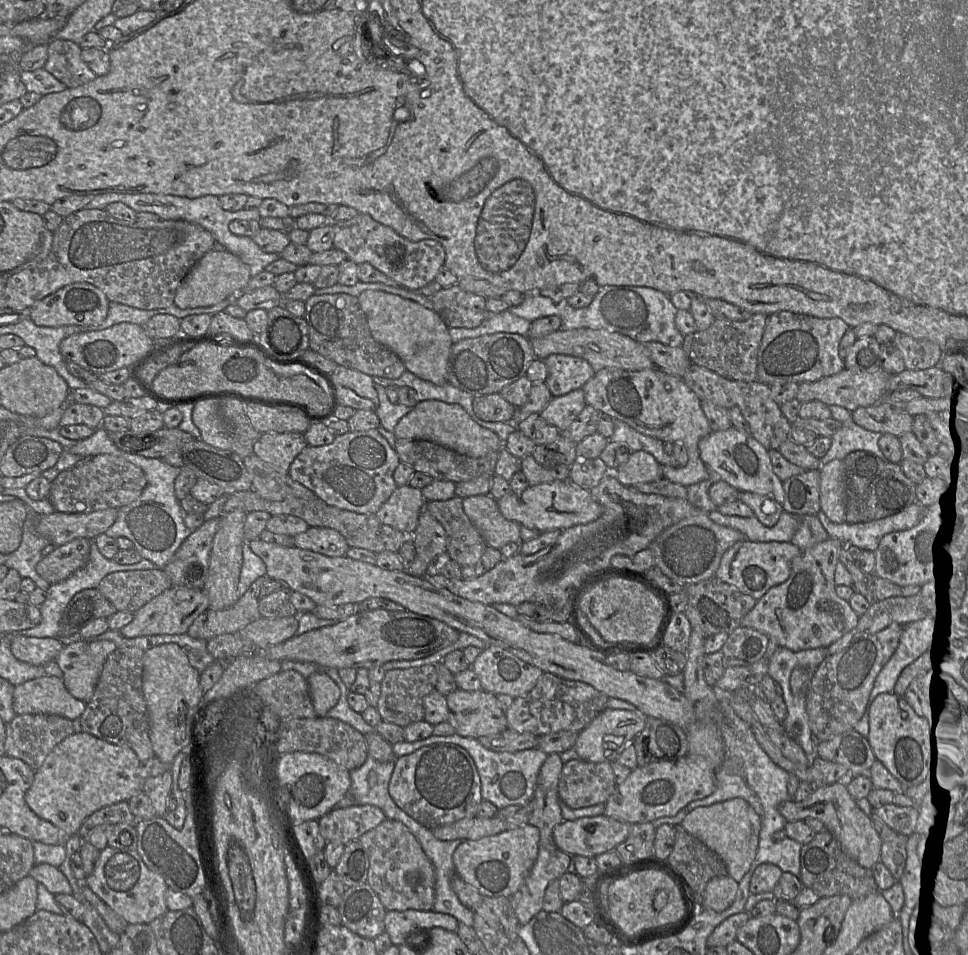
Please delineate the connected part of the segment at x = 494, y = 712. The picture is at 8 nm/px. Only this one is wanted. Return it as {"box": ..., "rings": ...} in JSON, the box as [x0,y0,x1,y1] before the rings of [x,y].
{"box":[446,688,508,739],"rings":[[[457,688],[446,699],[448,721],[460,736],[479,739],[508,728],[506,714],[490,692]]]}

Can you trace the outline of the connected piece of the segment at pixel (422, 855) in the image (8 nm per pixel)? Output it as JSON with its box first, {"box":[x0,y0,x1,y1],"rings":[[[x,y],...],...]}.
{"box":[359,818,435,911],"rings":[[[386,818],[359,837],[368,858],[367,883],[373,888],[387,911],[433,910],[435,869],[413,833],[402,822]]]}

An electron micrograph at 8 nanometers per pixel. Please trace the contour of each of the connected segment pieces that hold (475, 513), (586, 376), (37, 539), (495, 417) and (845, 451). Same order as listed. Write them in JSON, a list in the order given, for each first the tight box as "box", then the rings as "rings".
[{"box":[463,494,521,550],"rings":[[[489,494],[464,498],[463,510],[487,546],[500,550],[508,543],[521,544],[521,525],[507,520]]]},{"box":[543,354,595,397],"rings":[[[552,354],[543,361],[548,373],[545,383],[553,397],[582,389],[595,374],[591,365],[580,357]]]},{"box":[4,509,50,591],"rings":[[[29,509],[23,524],[22,540],[19,547],[6,555],[4,565],[15,569],[22,578],[30,578],[37,587],[46,591],[50,587],[36,571],[38,562],[44,557],[43,550],[49,541],[37,532],[38,515]]]},{"box":[473,393,517,422],"rings":[[[499,393],[474,396],[473,410],[477,417],[487,422],[514,422],[517,408]]]},{"box":[819,420,890,466],"rings":[[[852,420],[844,422],[841,429],[831,437],[831,446],[827,453],[819,459],[821,466],[835,459],[842,461],[849,453],[854,451],[871,453],[890,464],[878,445],[881,435],[858,426]]]}]

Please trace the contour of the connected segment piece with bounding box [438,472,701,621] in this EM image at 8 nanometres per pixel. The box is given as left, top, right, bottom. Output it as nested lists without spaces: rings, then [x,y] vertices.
[[[610,472],[589,492],[603,509],[597,520],[563,530],[553,545],[535,554],[524,556],[517,553],[503,558],[491,570],[473,580],[448,579],[440,574],[441,586],[462,598],[486,605],[504,603],[517,606],[530,602],[542,604],[555,614],[566,610],[567,621],[570,621],[572,591],[586,574],[609,565],[616,555],[633,556],[649,548],[665,529],[701,511],[687,499],[633,490],[621,484]]]

